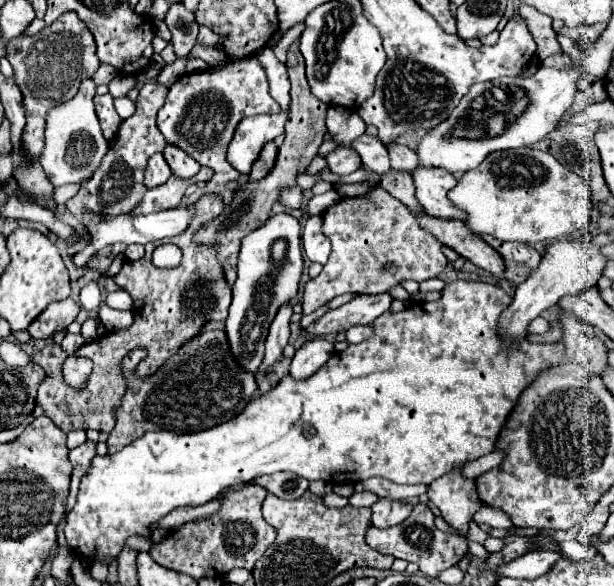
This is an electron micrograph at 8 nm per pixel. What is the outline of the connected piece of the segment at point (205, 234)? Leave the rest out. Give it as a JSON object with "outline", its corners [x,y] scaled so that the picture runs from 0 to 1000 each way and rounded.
{"outline":[[[480,72],[467,85],[467,119],[471,119],[471,137],[474,137],[474,191],[471,191],[471,205],[464,212],[464,242],[454,253],[451,276],[445,283],[445,290],[432,304],[425,304],[422,311],[402,311],[396,317],[396,324],[386,324],[386,334],[379,338],[379,348],[370,348],[360,369],[347,372],[344,379],[327,382],[327,389],[314,399],[318,413],[334,416],[340,423],[350,423],[353,444],[363,454],[363,464],[366,464],[366,476],[373,490],[381,485],[386,474],[386,433],[389,433],[393,406],[402,396],[409,396],[409,392],[422,389],[425,382],[432,382],[432,375],[438,372],[441,352],[458,334],[458,324],[467,321],[467,317],[484,314],[487,294],[500,287],[500,280],[513,270],[516,253],[526,242],[533,181],[523,177],[503,157],[503,140],[497,133],[497,109],[493,109],[493,96],[487,89],[487,72]]]}

